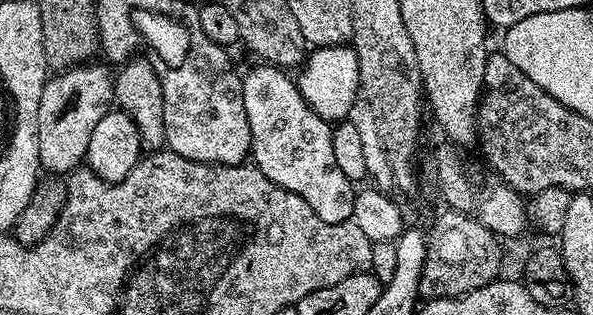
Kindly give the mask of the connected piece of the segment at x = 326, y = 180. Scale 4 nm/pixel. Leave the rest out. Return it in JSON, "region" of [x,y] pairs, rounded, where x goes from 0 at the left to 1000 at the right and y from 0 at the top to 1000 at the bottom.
{"region":[[[433,206],[440,213],[427,213],[420,229],[411,229],[406,254],[406,279],[410,283],[410,346],[417,346],[417,397],[423,397],[423,483],[425,514],[447,559],[457,575],[464,575],[464,587],[470,587],[477,600],[484,600],[491,613],[497,613],[504,625],[511,625],[511,638],[518,638],[518,651],[524,651],[524,663],[531,663],[531,689],[538,689],[538,702],[551,702],[553,708],[587,708],[595,689],[595,654],[602,625],[597,571],[578,562],[578,546],[572,537],[572,524],[565,524],[565,483],[558,476],[558,435],[562,432],[562,403],[556,400],[550,378],[538,368],[521,340],[518,321],[506,295],[503,267],[486,251],[482,229],[472,213],[459,206]]]}

